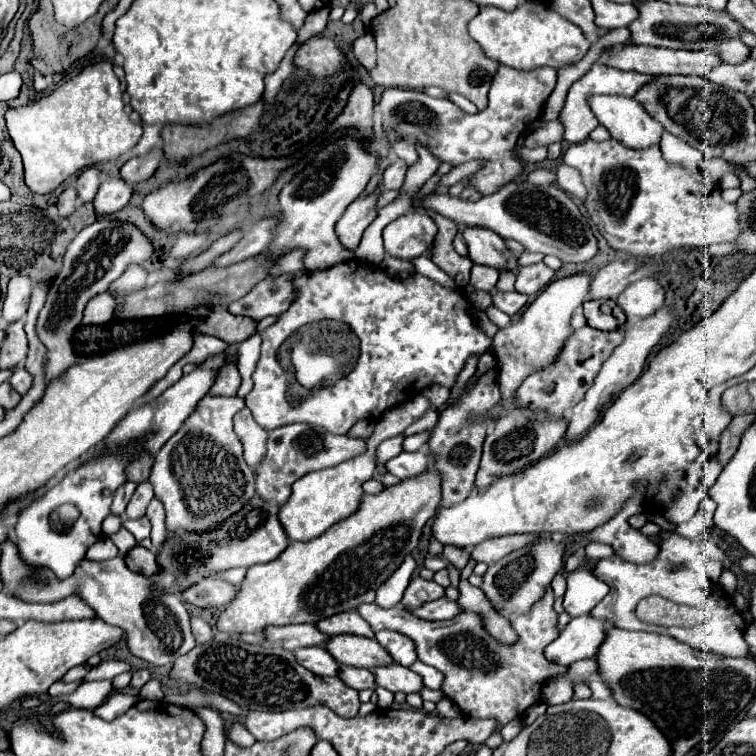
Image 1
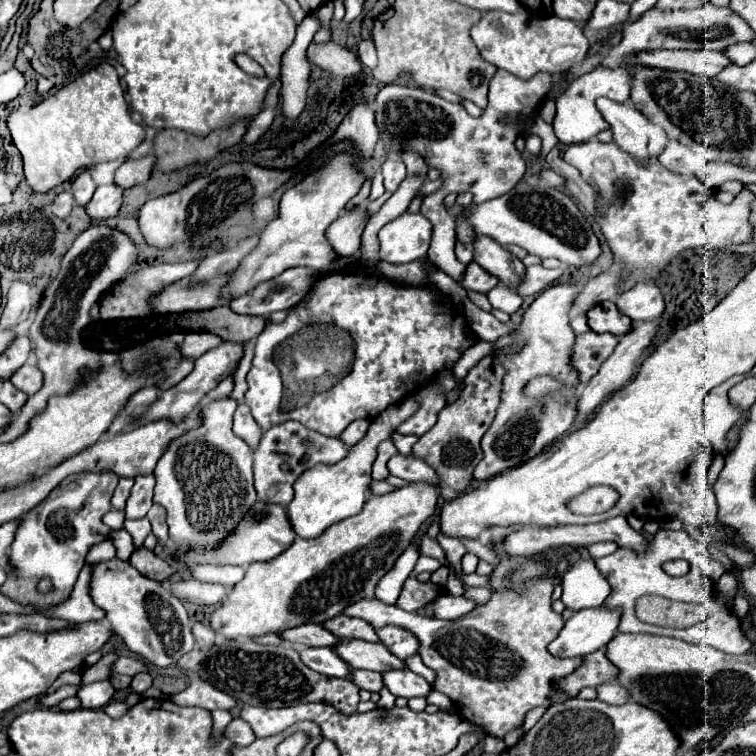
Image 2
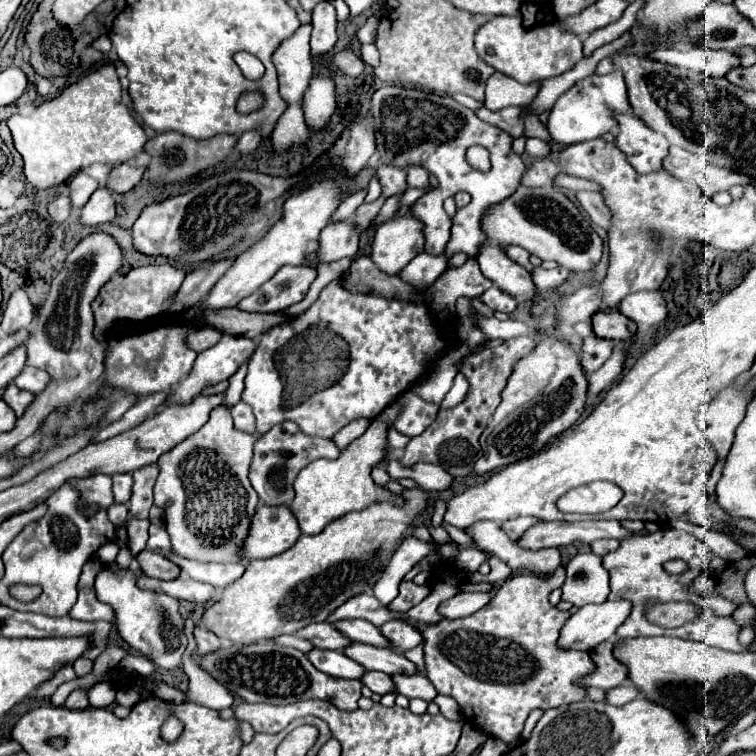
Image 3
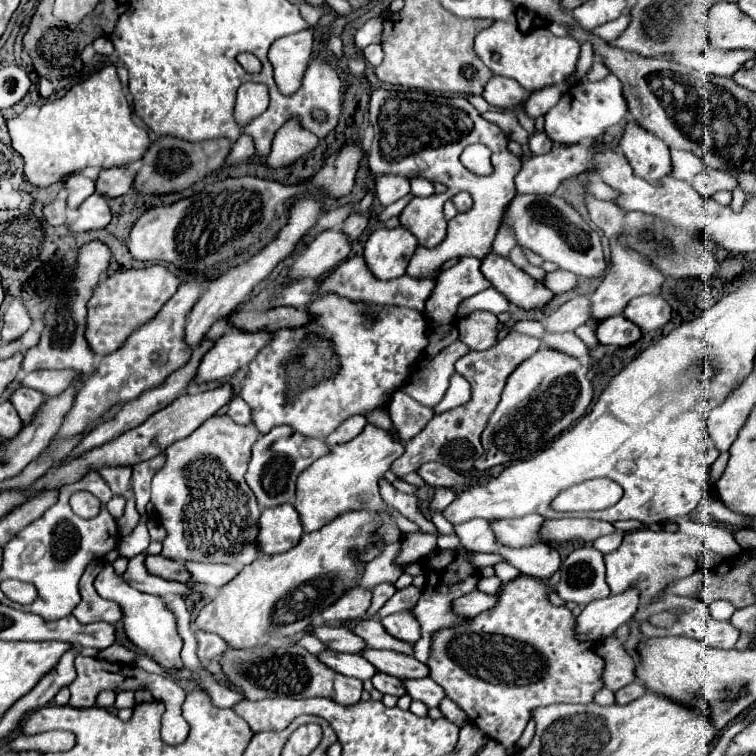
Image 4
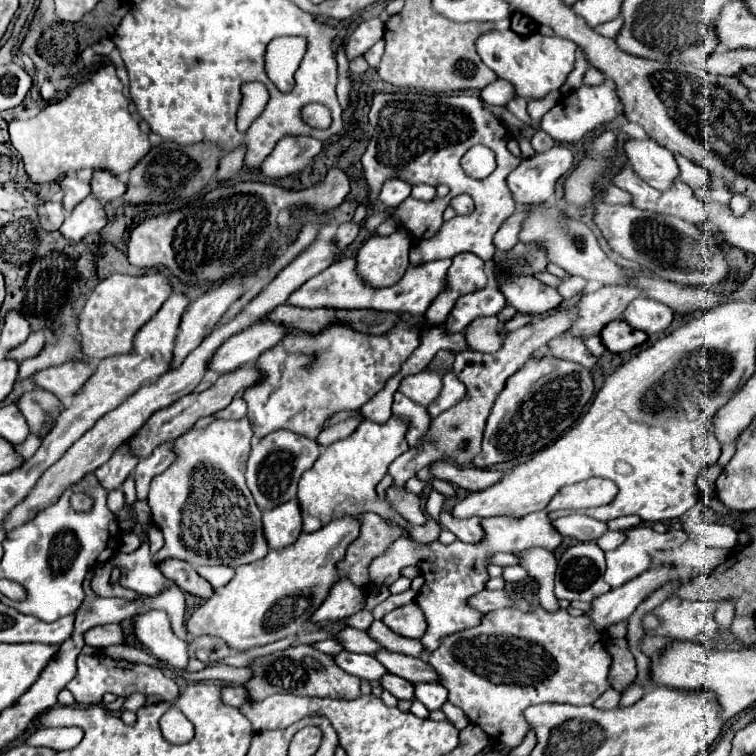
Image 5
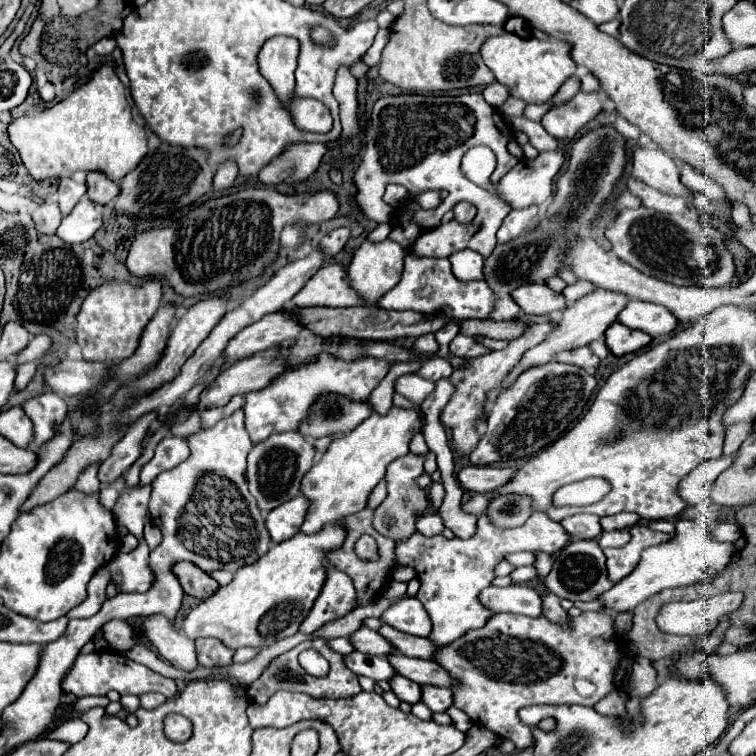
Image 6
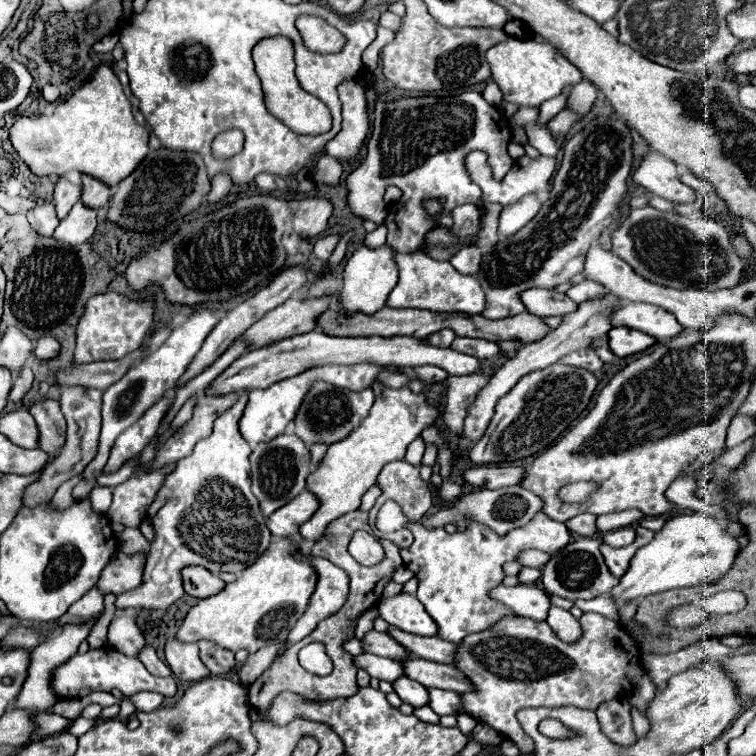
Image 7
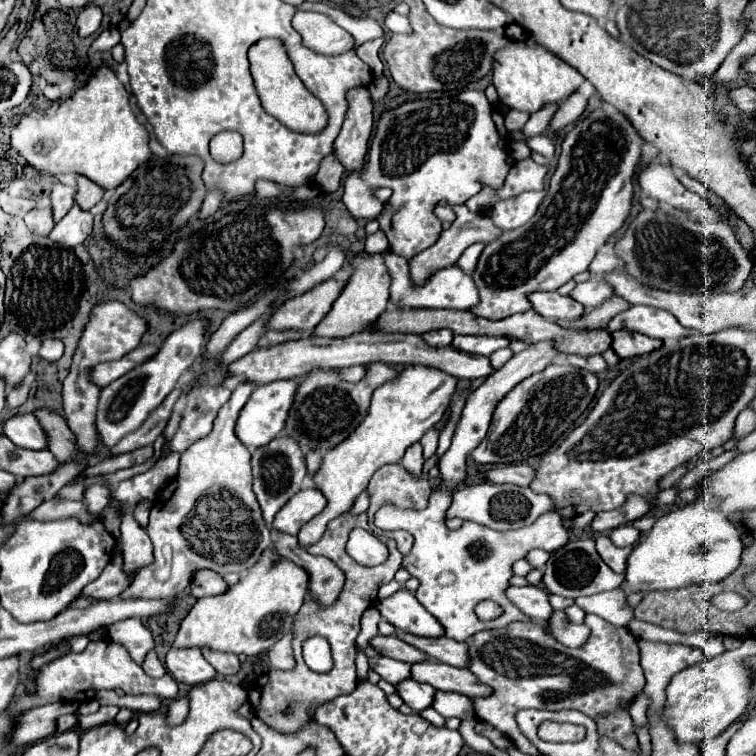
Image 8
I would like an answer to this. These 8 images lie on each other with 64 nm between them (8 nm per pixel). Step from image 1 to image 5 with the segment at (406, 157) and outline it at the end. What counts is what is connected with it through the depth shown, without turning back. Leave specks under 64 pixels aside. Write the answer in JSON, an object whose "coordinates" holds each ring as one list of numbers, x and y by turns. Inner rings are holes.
{"coordinates":[[426,184,412,186,412,198,416,198,416,200,432,200,434,196,436,196,434,186,426,186]]}

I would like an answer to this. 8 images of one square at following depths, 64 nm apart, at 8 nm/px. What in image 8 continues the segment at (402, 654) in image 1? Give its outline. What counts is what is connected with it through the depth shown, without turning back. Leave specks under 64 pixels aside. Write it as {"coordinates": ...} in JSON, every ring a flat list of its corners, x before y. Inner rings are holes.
{"coordinates":[[400,588,386,600,378,600,376,608,394,628,400,628,408,634,430,638,438,638,444,634,444,628,436,622,436,618,428,614,424,606,420,606,416,596,404,588]]}

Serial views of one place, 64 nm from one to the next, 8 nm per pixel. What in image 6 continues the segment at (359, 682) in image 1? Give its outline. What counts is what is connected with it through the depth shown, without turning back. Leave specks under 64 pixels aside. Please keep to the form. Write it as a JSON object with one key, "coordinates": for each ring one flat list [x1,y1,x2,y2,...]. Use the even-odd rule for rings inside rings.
{"coordinates":[[396,674,396,676,392,676,392,680,388,680,388,684,390,684,392,692,394,692,400,700,404,700,404,702,408,702,408,704,420,702,420,686,418,686,416,682,412,682,412,680]]}

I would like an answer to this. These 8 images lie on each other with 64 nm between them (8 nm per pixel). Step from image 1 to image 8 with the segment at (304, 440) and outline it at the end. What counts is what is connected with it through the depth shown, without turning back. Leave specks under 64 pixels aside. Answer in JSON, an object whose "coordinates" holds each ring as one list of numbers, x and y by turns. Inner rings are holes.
{"coordinates":[[278,436,268,446,260,446,260,448,254,450,254,454,252,454,252,474,254,474,254,494,260,502,264,522,270,528,274,514,302,488,302,482,308,474,306,456,304,456,300,444,296,444,296,440,292,440,290,436]]}

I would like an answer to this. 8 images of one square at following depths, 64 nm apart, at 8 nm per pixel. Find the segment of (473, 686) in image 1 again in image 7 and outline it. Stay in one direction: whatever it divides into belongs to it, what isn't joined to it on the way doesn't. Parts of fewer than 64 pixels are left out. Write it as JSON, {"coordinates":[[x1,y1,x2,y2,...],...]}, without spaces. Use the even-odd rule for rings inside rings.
{"coordinates":[[308,556,306,560,316,568,318,584,310,598,308,612,304,612,288,636,290,646,308,636,320,620,332,616,332,612,338,612,344,600,348,600,348,574,342,568,316,556],[592,612,582,614,580,626,582,626,582,638,572,644,560,640,546,622,534,622,530,618,520,618,520,616,504,616,504,620,498,620,492,628,468,634,460,642,460,648,456,648,456,664,454,664,456,668,460,668,460,672,468,676,468,680,472,680,474,686,472,692,462,694,464,712,470,714,474,720,484,722,496,732,508,736,520,748,522,754,532,754,534,742,528,734,520,730,520,722,516,718,516,712,520,708,580,706,596,710,602,702,626,694,640,674,638,644,622,626,618,626,618,622,600,614]]}

